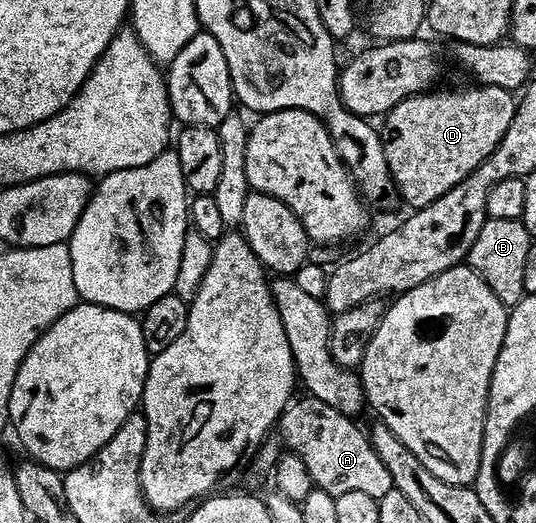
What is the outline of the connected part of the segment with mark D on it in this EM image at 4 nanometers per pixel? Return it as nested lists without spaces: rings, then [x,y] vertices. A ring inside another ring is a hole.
[[[477,83],[471,84],[471,86],[471,89],[442,89],[439,93],[434,93],[435,91],[413,93],[408,99],[396,103],[396,107],[392,107],[389,113],[385,114],[386,129],[381,130],[384,159],[388,163],[388,171],[394,180],[397,196],[402,196],[410,204],[409,208],[411,210],[423,209],[428,203],[440,199],[440,195],[452,191],[452,187],[456,187],[456,183],[460,183],[472,171],[476,171],[476,167],[480,167],[480,163],[484,163],[484,159],[488,159],[488,155],[492,155],[492,151],[500,143],[500,139],[504,139],[504,131],[508,131],[508,123],[512,123],[516,108],[516,97],[511,90],[495,85],[479,85]]]

